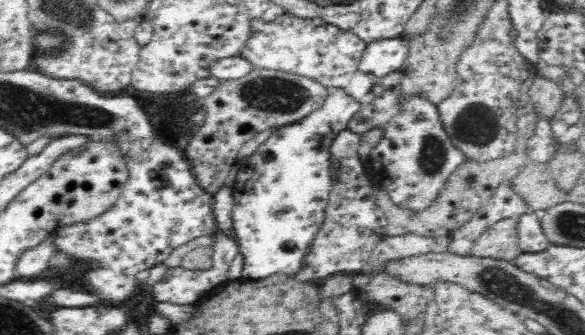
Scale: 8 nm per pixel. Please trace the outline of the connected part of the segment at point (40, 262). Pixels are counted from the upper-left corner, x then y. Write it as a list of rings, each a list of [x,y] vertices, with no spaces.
[[[54,235],[49,236],[41,244],[20,254],[16,262],[16,274],[19,279],[29,280],[33,276],[45,274],[49,258],[57,249],[53,240]]]

